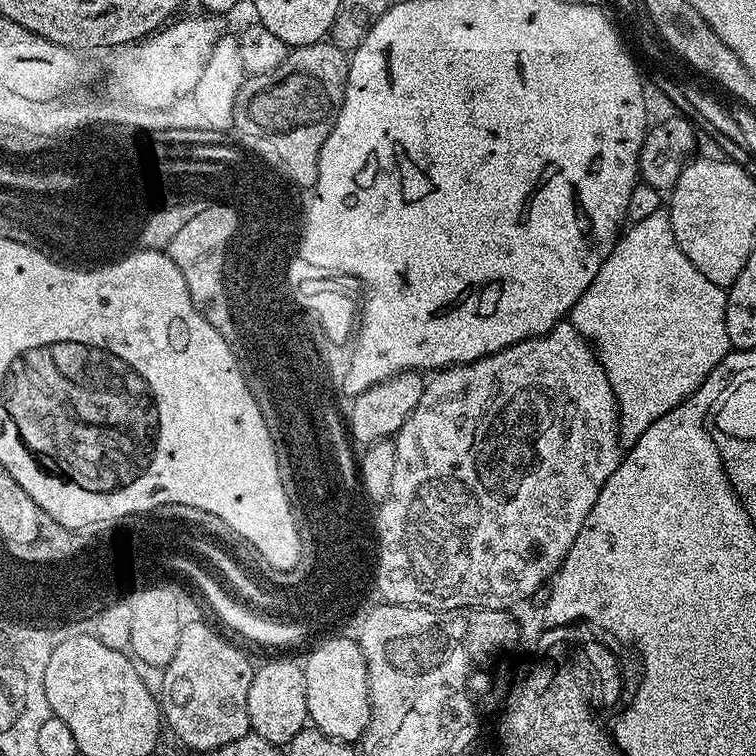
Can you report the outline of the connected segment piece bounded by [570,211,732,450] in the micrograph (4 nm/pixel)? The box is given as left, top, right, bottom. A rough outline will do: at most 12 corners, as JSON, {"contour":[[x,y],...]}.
{"contour":[[663,211],[616,241],[570,322],[620,447],[732,348],[727,291]]}

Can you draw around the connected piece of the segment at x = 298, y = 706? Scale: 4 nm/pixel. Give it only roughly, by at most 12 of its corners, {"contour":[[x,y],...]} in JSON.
{"contour":[[292,660],[255,669],[250,729],[287,746],[309,723],[306,678]]}

